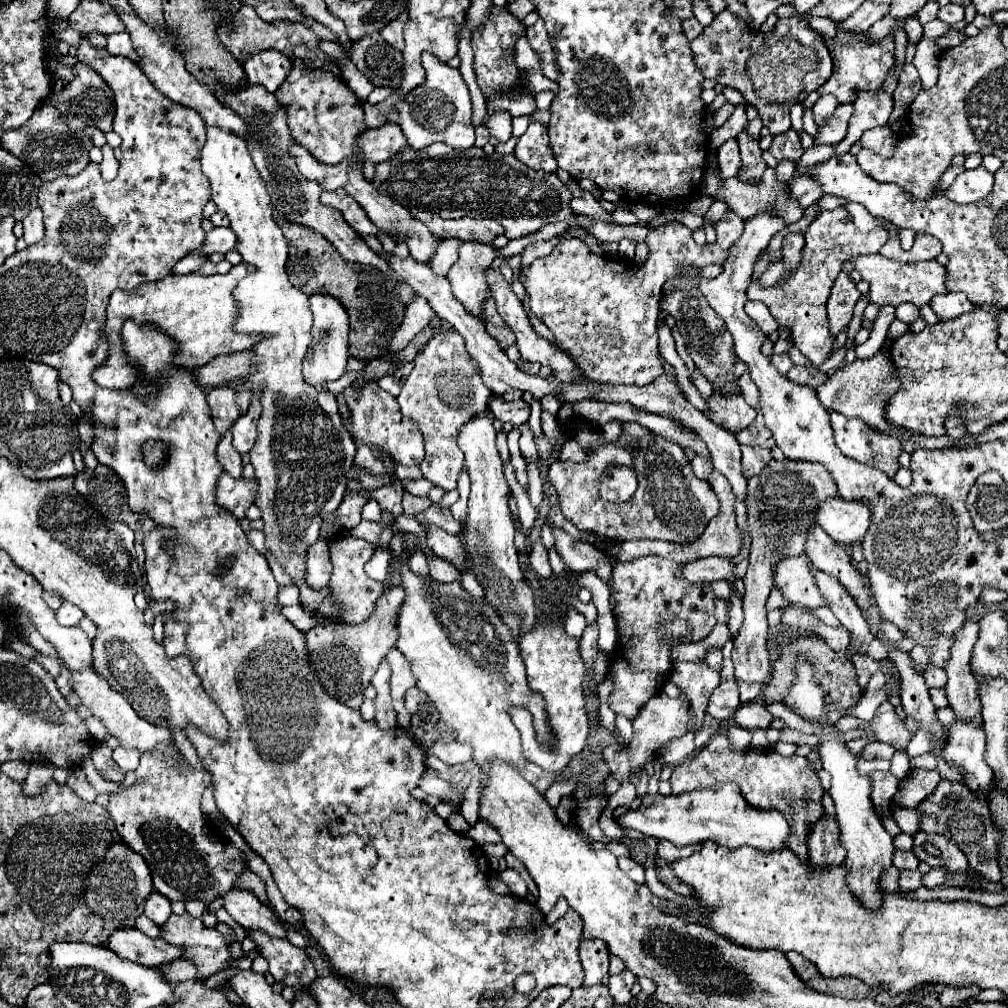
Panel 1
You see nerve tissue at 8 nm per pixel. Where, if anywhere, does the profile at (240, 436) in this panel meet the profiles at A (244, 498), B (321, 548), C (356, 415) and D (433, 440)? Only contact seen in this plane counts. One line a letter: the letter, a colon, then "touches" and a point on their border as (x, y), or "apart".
A: apart
B: apart
C: apart
D: apart

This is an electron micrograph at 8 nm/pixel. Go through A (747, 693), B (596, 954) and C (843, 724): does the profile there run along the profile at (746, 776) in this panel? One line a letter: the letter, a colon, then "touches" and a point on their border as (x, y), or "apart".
A: apart
B: apart
C: apart

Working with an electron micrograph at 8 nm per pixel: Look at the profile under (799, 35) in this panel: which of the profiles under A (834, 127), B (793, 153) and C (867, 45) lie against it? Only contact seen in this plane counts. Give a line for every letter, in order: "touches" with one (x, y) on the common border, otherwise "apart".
A: apart
B: touches (783, 132)
C: touches (831, 59)

